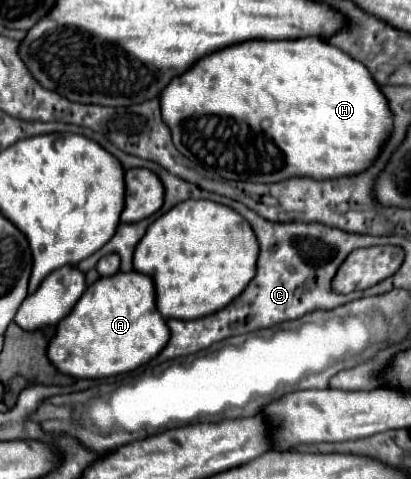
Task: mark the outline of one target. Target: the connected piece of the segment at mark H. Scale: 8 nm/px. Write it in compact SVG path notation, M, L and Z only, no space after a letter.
M316 37L308 39L294 39L294 41L246 41L238 43L226 49L220 49L196 63L192 69L188 69L180 79L174 79L166 89L164 95L160 95L162 105L162 117L168 123L172 131L172 139L176 149L188 157L192 163L202 165L206 171L212 171L224 179L234 181L250 181L250 183L278 183L288 177L310 177L310 179L336 179L336 177L352 177L362 171L366 171L376 157L380 155L380 149L392 135L392 111L388 107L388 99L384 97L380 85L370 75L368 67L360 61L352 59L338 47L320 41Z

